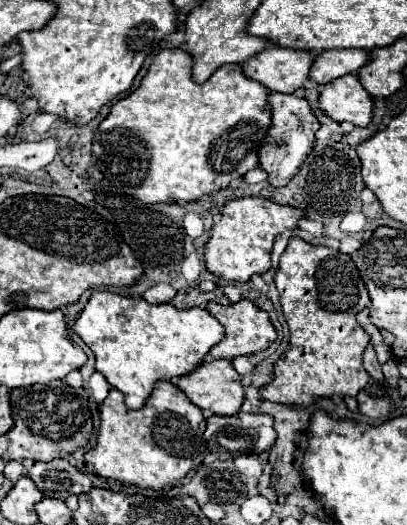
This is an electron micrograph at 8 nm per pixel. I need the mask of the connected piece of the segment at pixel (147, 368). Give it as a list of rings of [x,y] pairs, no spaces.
[[[95,290],[73,324],[73,332],[93,350],[97,372],[125,396],[133,410],[145,404],[157,380],[173,380],[193,372],[205,354],[223,338],[223,326],[205,308],[177,310],[173,304],[149,304],[145,298]]]

